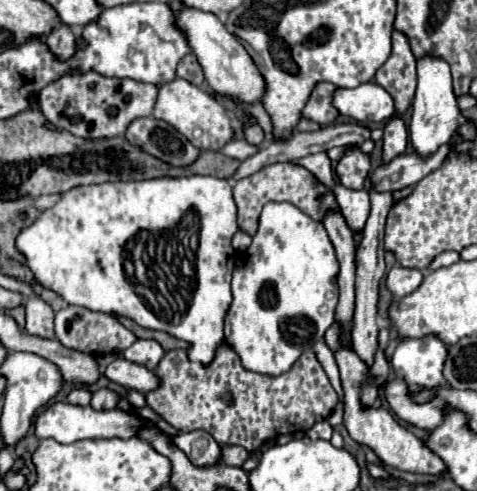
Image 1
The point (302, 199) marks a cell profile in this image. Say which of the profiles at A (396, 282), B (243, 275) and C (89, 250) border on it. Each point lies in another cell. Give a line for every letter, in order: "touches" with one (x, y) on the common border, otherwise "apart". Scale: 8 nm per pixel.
A: apart
B: touches (292, 205)
C: touches (235, 205)

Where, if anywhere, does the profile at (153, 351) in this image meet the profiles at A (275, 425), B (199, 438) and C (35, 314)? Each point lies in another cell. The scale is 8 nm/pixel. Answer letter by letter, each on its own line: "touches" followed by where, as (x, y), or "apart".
A: touches (160, 360)
B: apart
C: apart

